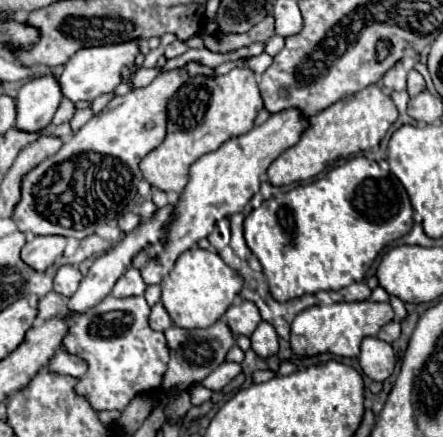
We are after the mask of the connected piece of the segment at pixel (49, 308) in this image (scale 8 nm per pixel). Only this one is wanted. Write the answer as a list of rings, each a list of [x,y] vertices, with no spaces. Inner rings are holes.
[[[49,292],[39,300],[39,308],[37,308],[37,316],[41,320],[49,320],[61,312],[67,310],[67,296],[59,296],[57,292]]]

